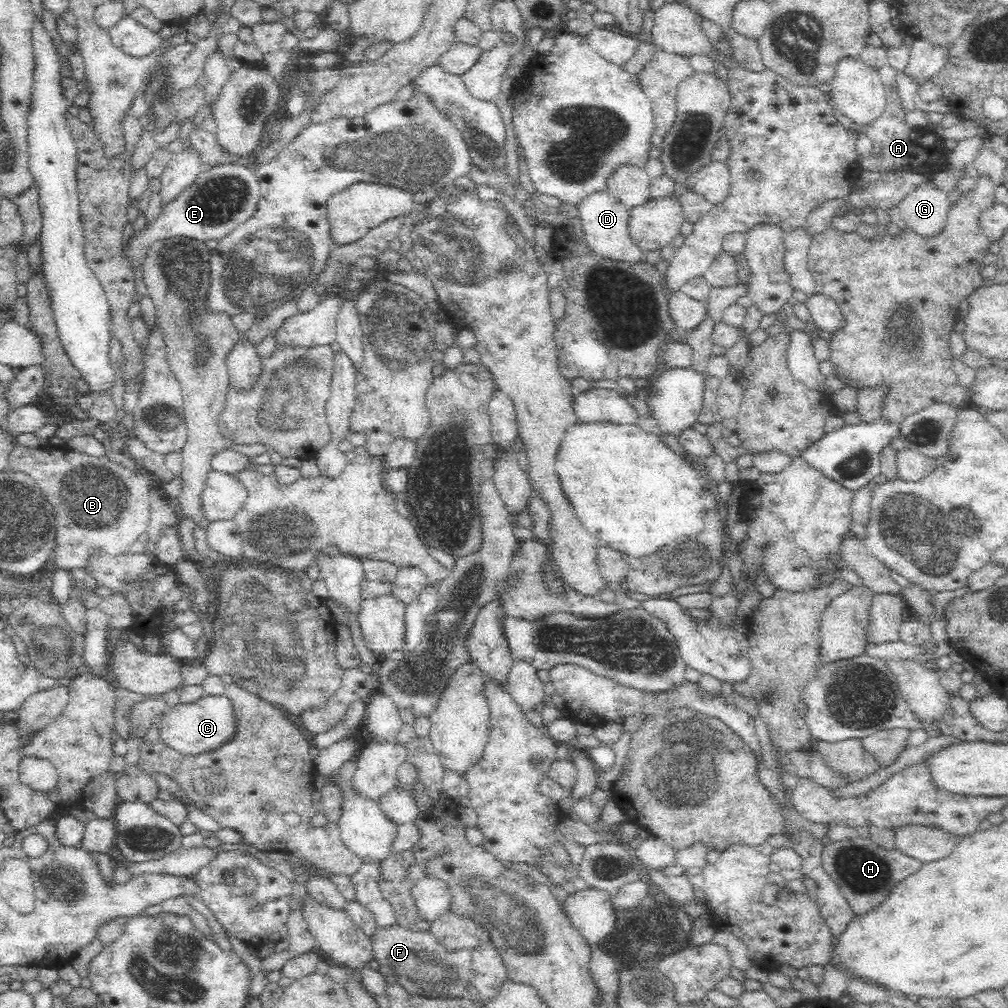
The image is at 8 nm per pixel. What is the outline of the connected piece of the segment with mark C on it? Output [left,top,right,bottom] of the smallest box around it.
[157,695,238,756]

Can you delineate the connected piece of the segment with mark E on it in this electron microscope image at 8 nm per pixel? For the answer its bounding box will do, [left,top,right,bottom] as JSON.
[123,165,259,268]

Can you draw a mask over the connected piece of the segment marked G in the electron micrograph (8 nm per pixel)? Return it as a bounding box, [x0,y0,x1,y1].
[897,180,950,238]

